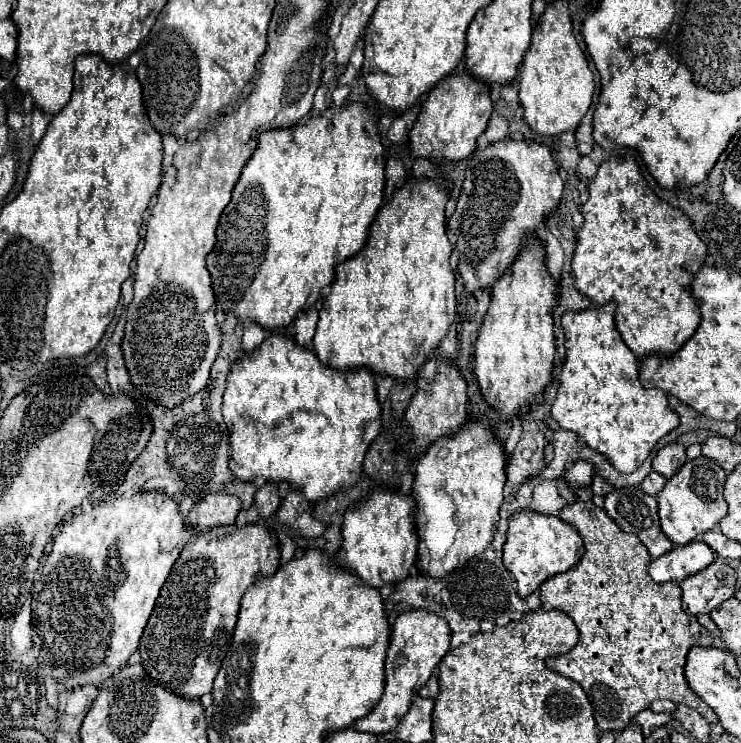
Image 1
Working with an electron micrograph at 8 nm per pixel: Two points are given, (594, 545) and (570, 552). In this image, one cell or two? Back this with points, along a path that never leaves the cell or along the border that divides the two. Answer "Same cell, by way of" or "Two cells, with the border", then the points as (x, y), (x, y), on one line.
Two cells, with the border (544, 582), (559, 573), (570, 571), (579, 563), (584, 555), (583, 540), (580, 538), (578, 531), (572, 525), (559, 519), (558, 516)

